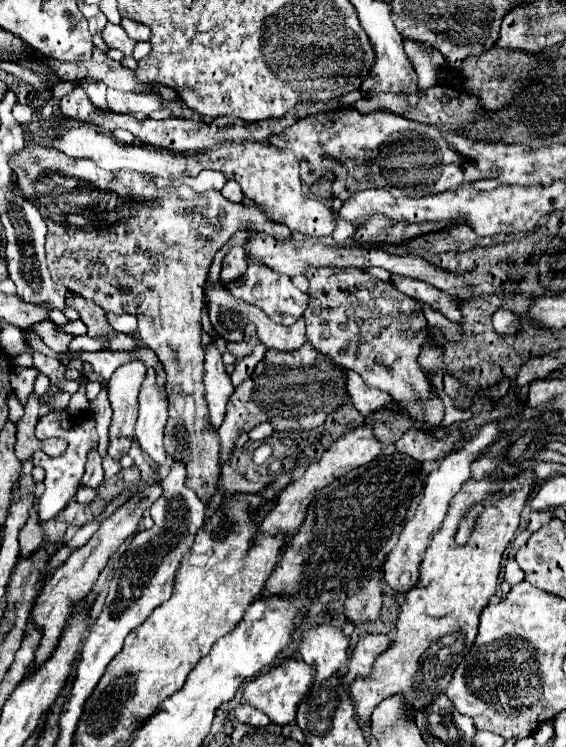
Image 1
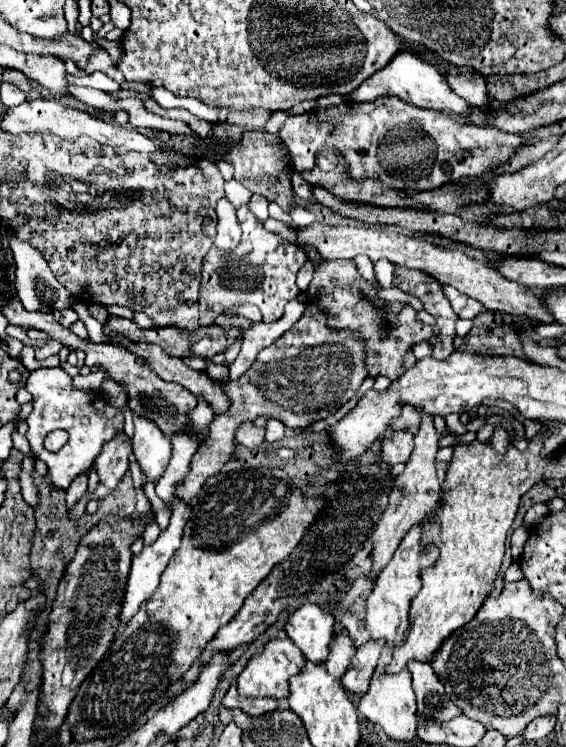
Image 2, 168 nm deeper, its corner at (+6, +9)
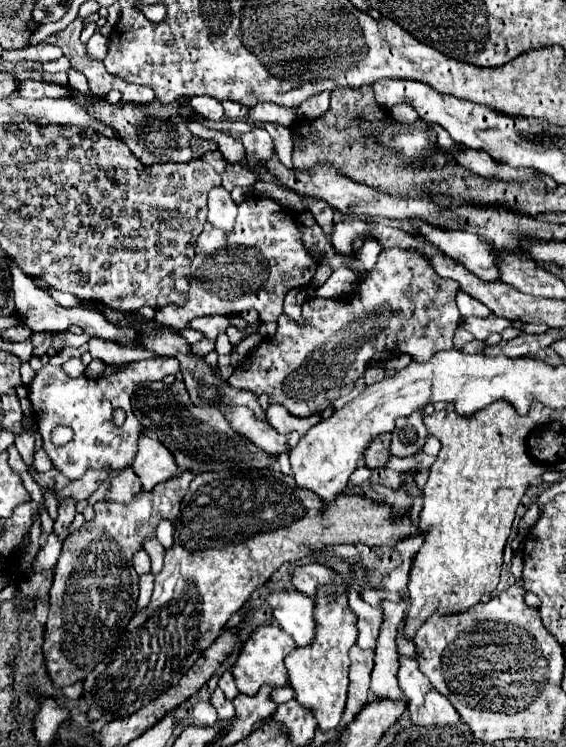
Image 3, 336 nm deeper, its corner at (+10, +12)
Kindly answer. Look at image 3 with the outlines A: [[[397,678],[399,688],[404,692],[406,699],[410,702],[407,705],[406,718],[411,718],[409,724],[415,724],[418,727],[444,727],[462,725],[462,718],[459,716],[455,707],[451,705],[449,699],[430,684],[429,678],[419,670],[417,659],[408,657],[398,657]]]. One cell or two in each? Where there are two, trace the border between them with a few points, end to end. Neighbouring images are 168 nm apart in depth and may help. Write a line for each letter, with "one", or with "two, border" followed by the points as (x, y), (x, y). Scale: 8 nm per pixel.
A: one

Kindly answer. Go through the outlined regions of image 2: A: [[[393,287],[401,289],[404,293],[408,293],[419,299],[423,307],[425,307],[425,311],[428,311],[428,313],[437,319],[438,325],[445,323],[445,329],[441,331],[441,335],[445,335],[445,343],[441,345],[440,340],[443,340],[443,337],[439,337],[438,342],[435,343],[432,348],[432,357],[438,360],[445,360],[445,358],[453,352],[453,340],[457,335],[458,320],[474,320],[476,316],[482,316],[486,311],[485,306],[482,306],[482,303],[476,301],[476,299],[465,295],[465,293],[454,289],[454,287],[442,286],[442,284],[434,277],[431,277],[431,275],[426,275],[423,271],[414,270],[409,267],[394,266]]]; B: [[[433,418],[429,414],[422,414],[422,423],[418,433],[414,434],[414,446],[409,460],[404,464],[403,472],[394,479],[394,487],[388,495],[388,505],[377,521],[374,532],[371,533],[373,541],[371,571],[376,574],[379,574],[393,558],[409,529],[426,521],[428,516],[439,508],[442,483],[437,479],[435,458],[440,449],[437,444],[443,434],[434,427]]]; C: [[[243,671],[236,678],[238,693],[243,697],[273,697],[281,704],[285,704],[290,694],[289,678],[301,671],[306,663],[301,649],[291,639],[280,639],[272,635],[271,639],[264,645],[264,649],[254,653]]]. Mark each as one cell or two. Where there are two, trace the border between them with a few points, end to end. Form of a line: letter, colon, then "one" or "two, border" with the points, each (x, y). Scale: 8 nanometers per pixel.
A: two, border (444, 286), (443, 291), (447, 295), (452, 310), (460, 318)
B: one
C: one

